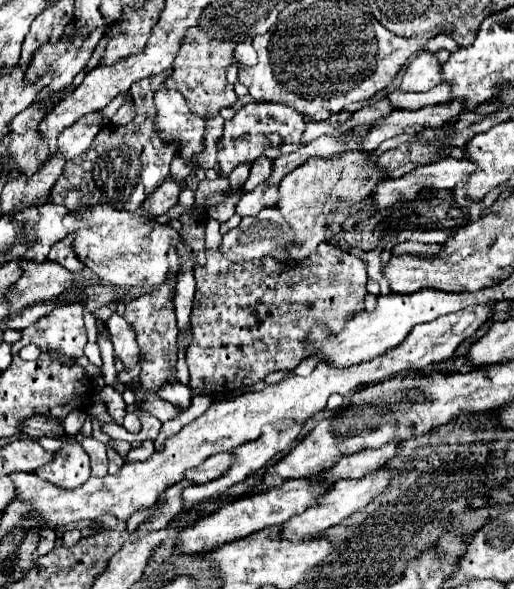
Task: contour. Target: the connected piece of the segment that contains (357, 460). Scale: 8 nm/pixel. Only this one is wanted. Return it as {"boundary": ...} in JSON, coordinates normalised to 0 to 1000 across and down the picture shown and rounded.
{"boundary":[[[761,750],[741,761],[710,761],[695,771],[683,771],[675,778],[663,778],[660,788],[652,788],[644,798],[636,798],[632,815],[652,818],[660,812],[702,812],[722,798],[733,798],[749,791],[757,778],[772,771],[772,754]]]}

